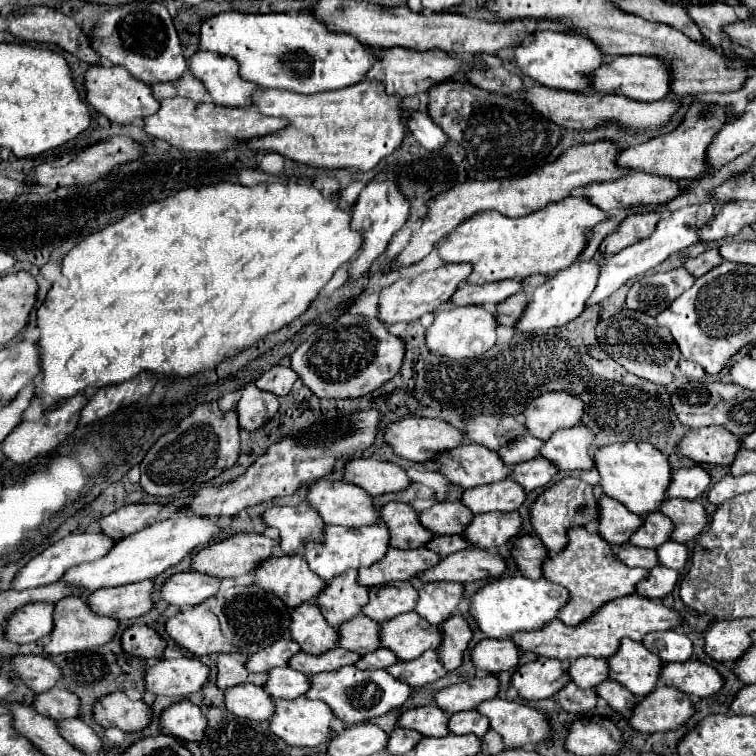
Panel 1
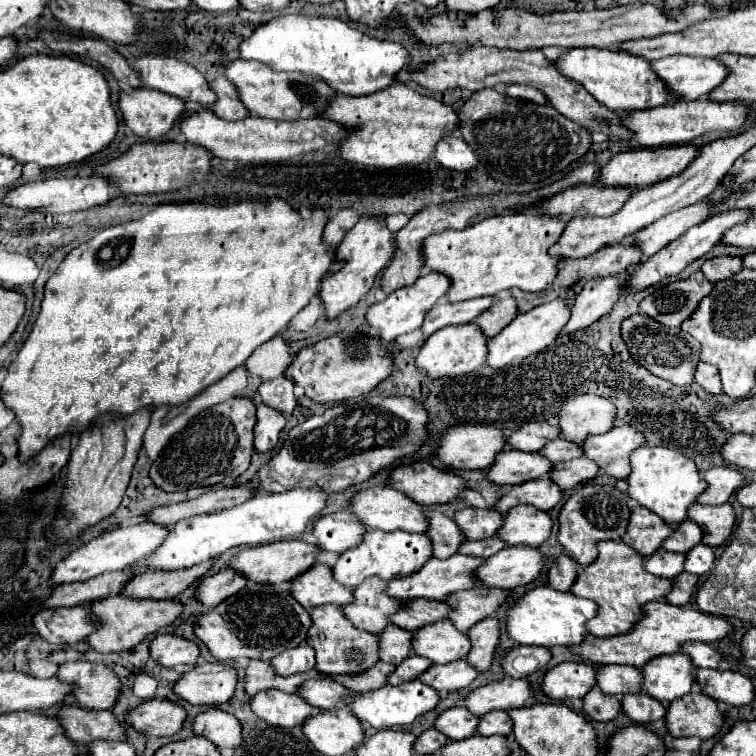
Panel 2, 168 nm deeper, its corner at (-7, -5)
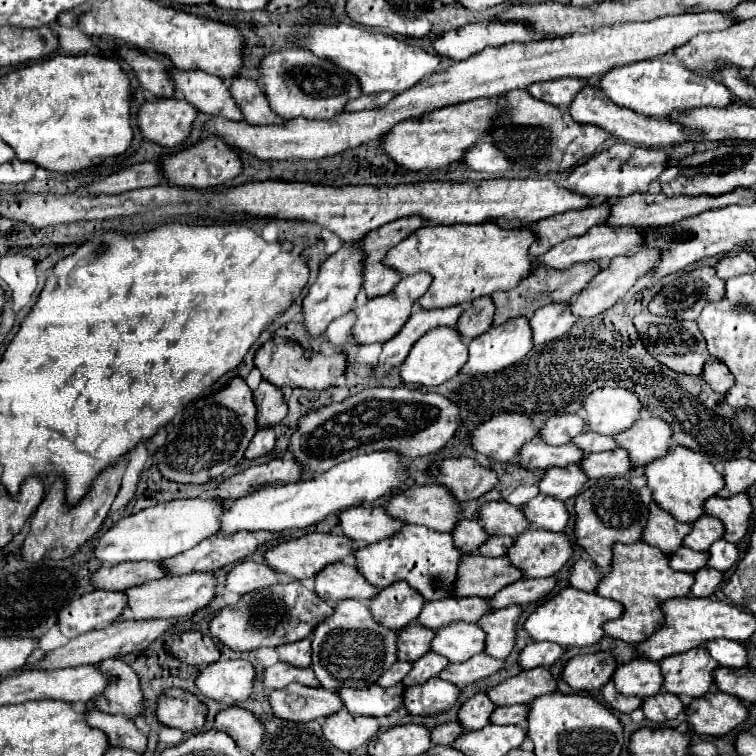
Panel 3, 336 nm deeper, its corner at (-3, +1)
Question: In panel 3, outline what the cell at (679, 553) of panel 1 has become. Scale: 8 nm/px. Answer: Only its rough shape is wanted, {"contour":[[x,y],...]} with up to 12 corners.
{"contour":[[726,540],[708,548],[708,566],[726,572],[738,562],[738,548]]}

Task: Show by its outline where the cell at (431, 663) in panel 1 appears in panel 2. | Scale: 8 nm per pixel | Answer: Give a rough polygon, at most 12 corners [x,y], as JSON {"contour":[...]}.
{"contour":[[466,660],[432,666],[420,680],[438,692],[466,688],[476,668]]}

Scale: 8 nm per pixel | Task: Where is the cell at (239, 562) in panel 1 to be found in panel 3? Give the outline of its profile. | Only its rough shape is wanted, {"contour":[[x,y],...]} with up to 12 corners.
{"contour":[[310,532],[266,550],[266,564],[296,580],[354,552],[342,534]]}

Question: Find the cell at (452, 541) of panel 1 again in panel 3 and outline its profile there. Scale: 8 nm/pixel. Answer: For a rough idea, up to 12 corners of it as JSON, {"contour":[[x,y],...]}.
{"contour":[[490,536],[480,544],[482,556],[504,556],[514,538]]}

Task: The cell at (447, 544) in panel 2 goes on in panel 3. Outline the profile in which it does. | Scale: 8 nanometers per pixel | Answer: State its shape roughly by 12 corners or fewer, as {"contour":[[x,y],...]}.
{"contour":[[460,520],[452,530],[454,546],[474,554],[488,538],[476,520]]}

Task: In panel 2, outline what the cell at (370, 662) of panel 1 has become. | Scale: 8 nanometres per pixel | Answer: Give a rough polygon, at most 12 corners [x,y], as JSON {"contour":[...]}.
{"contour":[[414,654],[390,674],[388,684],[400,686],[426,672],[432,660]]}

